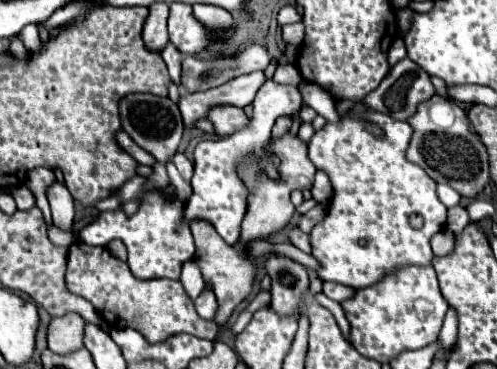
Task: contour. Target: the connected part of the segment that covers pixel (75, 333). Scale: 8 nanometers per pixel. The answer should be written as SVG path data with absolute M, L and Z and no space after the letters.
M77 313L53 317L47 327L47 347L53 353L71 353L83 347L85 321Z

